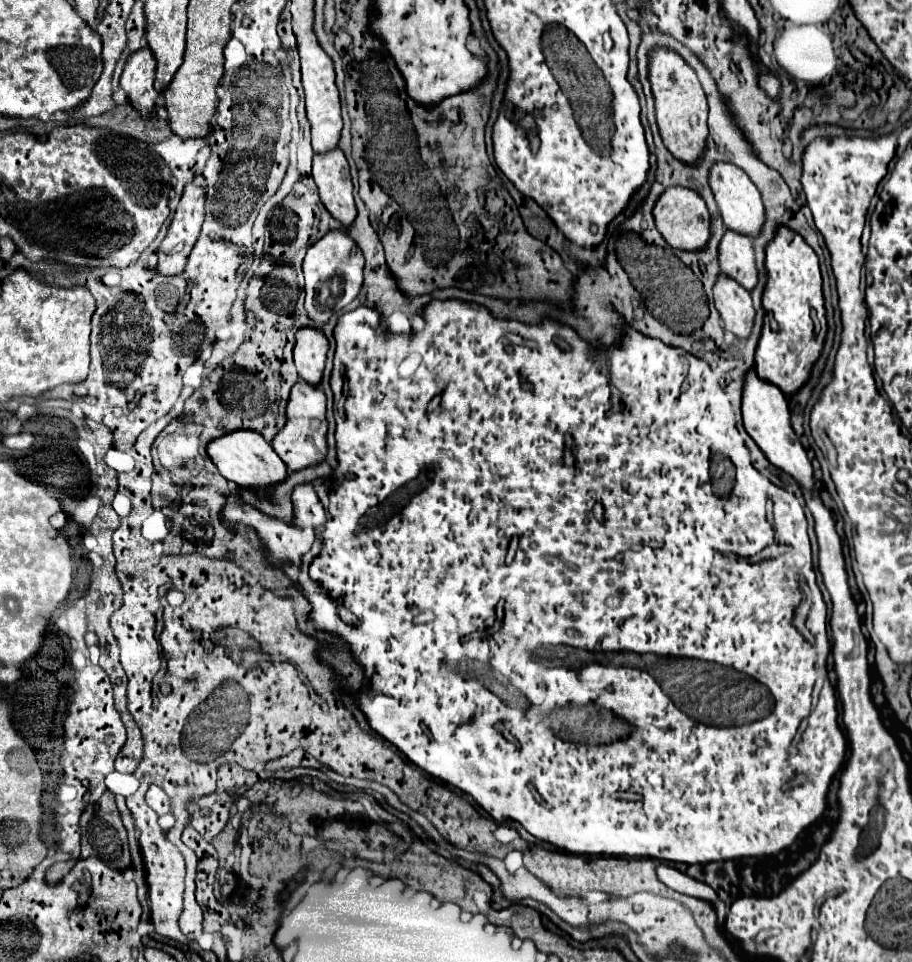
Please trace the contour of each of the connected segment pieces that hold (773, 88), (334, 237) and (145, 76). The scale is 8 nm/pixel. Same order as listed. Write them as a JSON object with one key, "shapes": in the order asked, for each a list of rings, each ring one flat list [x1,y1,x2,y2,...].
{"shapes":[[[766,69,760,73,760,87,762,87,770,97,778,97,778,93,780,93,780,81,778,81,776,77,772,77,772,75,768,75]],[[328,231,320,241,316,241,306,257,304,257,304,277,306,277,306,311,308,317,316,325,324,325,334,313,344,309,360,291,362,287,362,269,364,269,364,257,356,241,340,231]],[[148,47,130,53,120,77,120,87,128,93,130,103,142,115,150,115,150,111,156,107,158,91,154,87,154,75,156,59]]]}

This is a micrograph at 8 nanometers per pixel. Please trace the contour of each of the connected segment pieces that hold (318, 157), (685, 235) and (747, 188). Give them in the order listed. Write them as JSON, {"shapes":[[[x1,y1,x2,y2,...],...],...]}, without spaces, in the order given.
{"shapes":[[[334,147,326,153,316,153,312,161,312,177,320,191,320,201,324,207,342,221,350,225,356,217,352,179,348,171,348,161,340,147]],[[668,187,654,205,654,221,666,243,676,249,702,249,710,237,710,213,706,203,688,187]],[[718,161,718,163,714,163,712,169,710,169,708,183,710,183,710,187,712,187,716,205,718,205,720,213,722,213,724,225,726,225,728,229,738,231,738,233,756,237,758,231,760,231,760,225,764,223,764,205,762,205,762,199,760,199,760,191,758,191,756,185,750,181,750,177,748,177,740,167,732,165,732,163]]]}

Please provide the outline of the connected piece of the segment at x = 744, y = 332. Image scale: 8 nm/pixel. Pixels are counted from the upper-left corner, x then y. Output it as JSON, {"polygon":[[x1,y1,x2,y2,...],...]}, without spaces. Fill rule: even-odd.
{"polygon":[[720,273,714,283,714,303,724,321,724,327,736,337,748,337,754,323,754,307,750,291,726,273]]}

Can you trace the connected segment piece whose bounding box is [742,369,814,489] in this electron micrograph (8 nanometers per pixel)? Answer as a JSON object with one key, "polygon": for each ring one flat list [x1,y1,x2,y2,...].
{"polygon":[[748,369,744,375,744,391,742,391,742,417,744,417,744,427,748,435,756,441,756,445,764,451,768,461,782,471,790,473,802,487,812,489,812,465,806,457,804,447,800,445,792,425,790,425,790,413,788,413,788,401,784,393,772,385,770,381,764,381,758,377,756,369]]}

